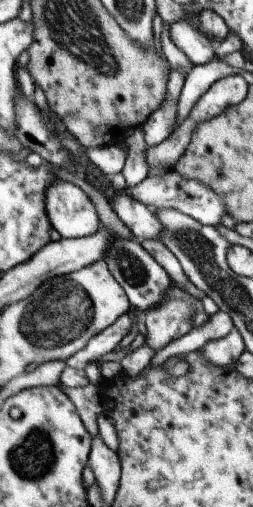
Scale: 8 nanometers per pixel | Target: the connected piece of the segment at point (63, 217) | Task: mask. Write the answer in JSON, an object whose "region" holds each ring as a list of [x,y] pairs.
{"region":[[[61,179],[44,188],[44,207],[50,228],[54,228],[61,239],[84,237],[100,226],[89,198],[79,187]]]}

